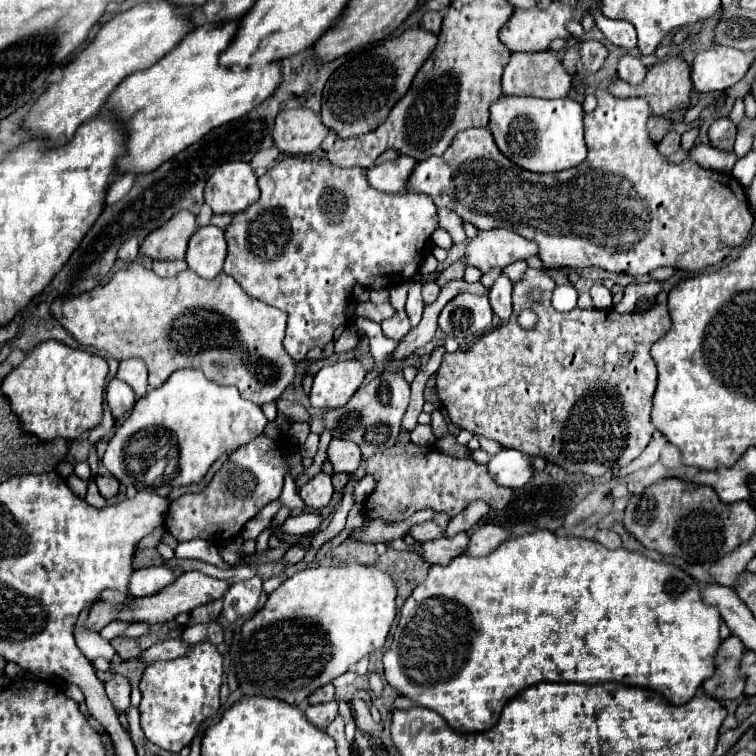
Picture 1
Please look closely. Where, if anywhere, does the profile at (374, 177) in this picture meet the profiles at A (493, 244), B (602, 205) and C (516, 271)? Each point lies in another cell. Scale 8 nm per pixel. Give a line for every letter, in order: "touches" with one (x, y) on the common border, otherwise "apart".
A: apart
B: touches (409, 176)
C: apart

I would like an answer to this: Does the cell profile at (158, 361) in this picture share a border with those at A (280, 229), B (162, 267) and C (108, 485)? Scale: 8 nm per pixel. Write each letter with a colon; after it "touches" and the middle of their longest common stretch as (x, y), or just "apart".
A: touches (266, 304)
B: touches (167, 277)
C: apart

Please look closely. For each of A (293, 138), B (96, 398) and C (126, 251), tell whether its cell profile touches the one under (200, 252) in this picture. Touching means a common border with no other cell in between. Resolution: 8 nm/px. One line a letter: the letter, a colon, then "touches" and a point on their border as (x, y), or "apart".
A: apart
B: apart
C: apart

